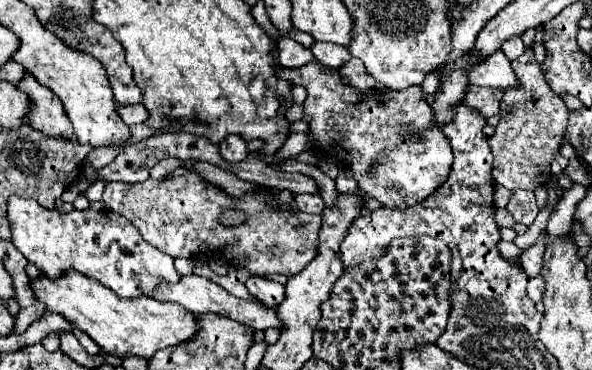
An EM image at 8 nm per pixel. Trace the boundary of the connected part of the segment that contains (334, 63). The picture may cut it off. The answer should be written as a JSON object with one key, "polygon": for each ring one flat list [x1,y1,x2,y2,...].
{"polygon":[[315,43,311,47,311,53,317,57,317,61,329,69,339,71,341,65,345,65,351,59,351,53,347,47,339,47,333,43]]}

